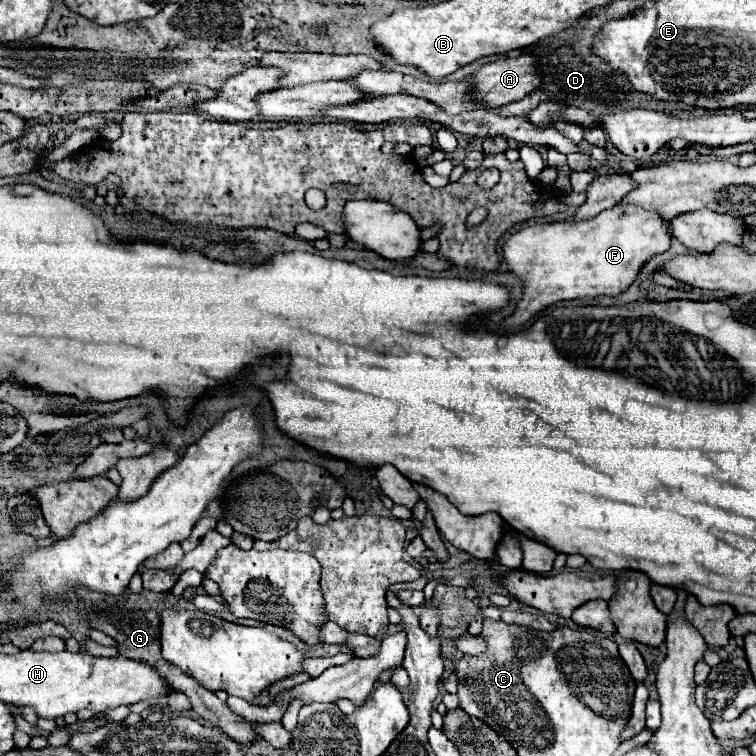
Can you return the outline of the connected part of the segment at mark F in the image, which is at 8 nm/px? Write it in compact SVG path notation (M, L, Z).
M614 207L576 225L540 223L522 227L504 241L502 257L506 269L522 281L524 293L518 309L506 317L500 327L520 327L558 301L618 295L636 279L640 267L652 255L668 247L670 231L658 213L636 207L628 207L626 211Z

